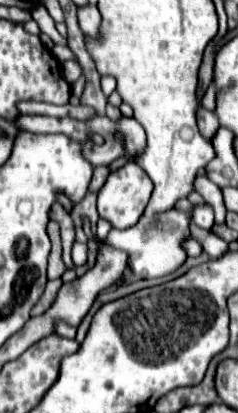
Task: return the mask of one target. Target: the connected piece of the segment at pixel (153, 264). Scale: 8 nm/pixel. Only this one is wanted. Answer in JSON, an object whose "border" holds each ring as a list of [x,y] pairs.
{"border":[[[208,203],[192,205],[190,211],[168,209],[164,213],[158,213],[156,217],[142,215],[136,225],[124,229],[124,231],[110,229],[110,233],[102,241],[98,241],[98,245],[108,245],[108,247],[120,249],[128,255],[128,265],[118,279],[120,285],[128,285],[128,283],[134,283],[140,279],[154,279],[154,277],[162,277],[162,275],[176,271],[188,259],[182,243],[190,235],[190,223],[194,223],[202,229],[210,229],[214,225],[212,221],[214,221],[214,211]]]}

